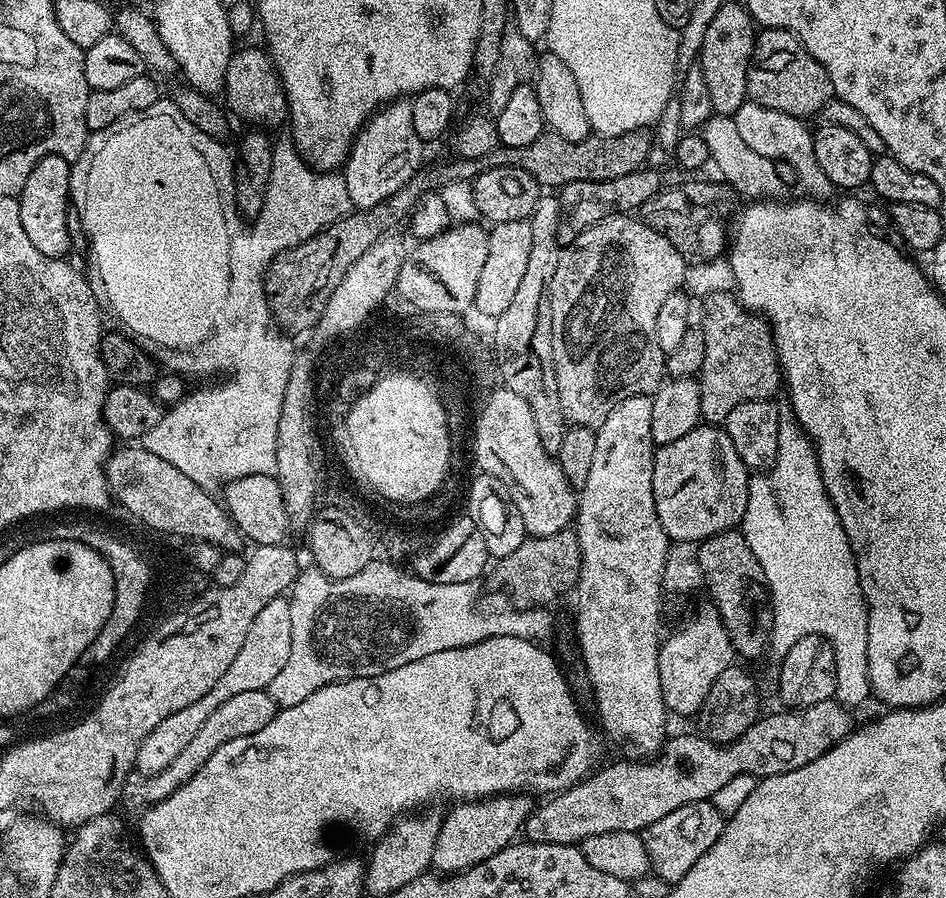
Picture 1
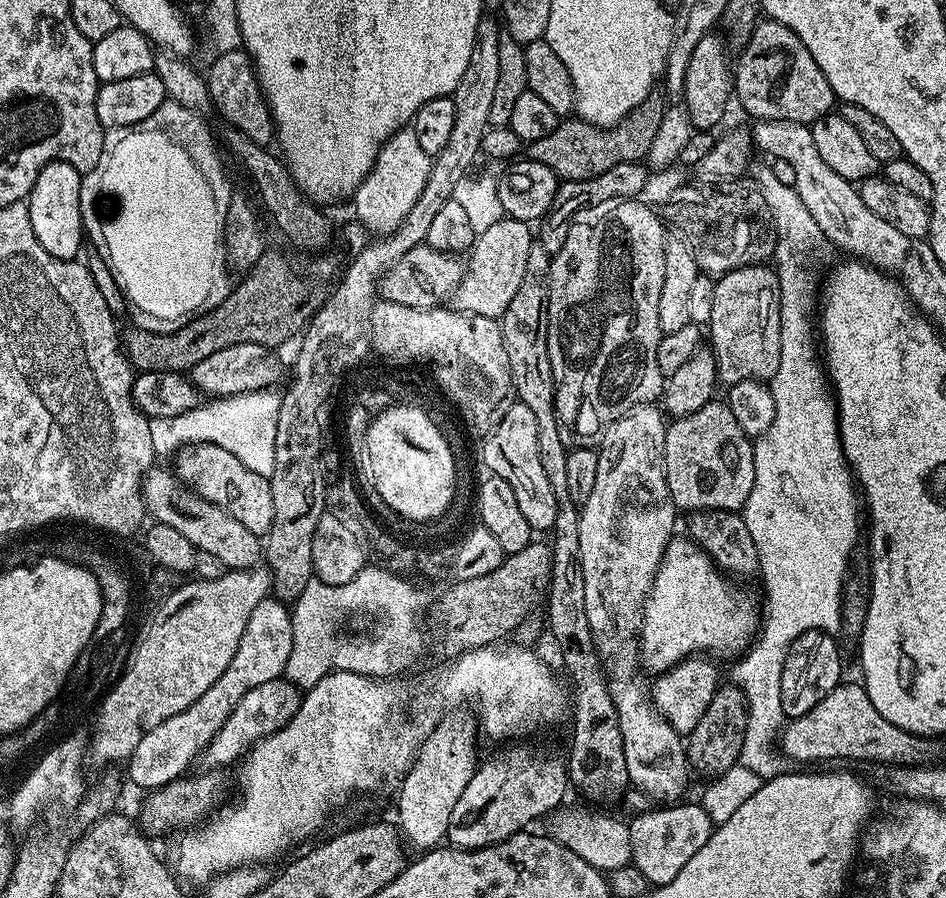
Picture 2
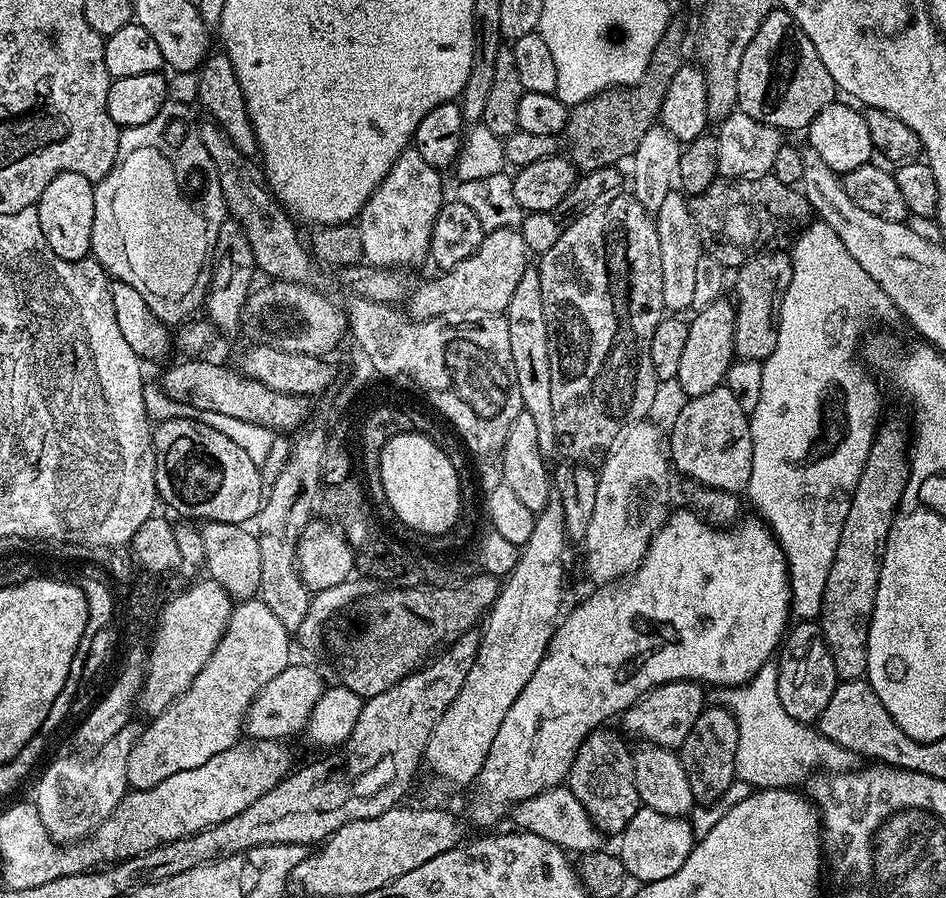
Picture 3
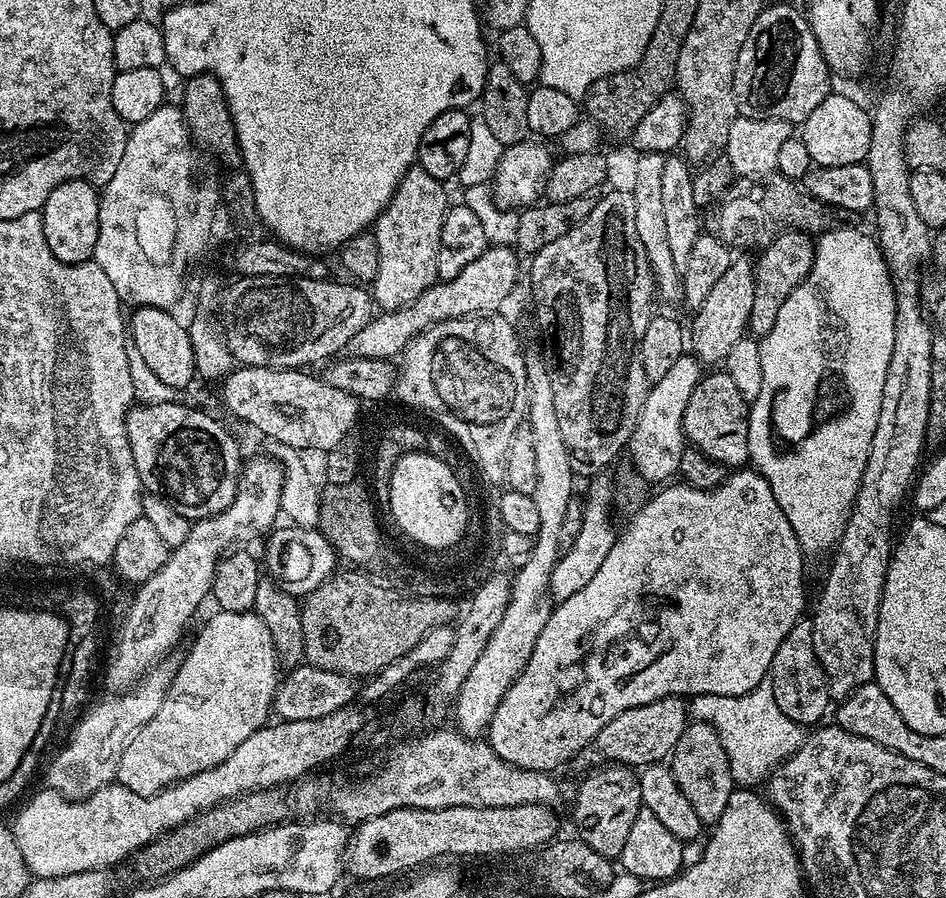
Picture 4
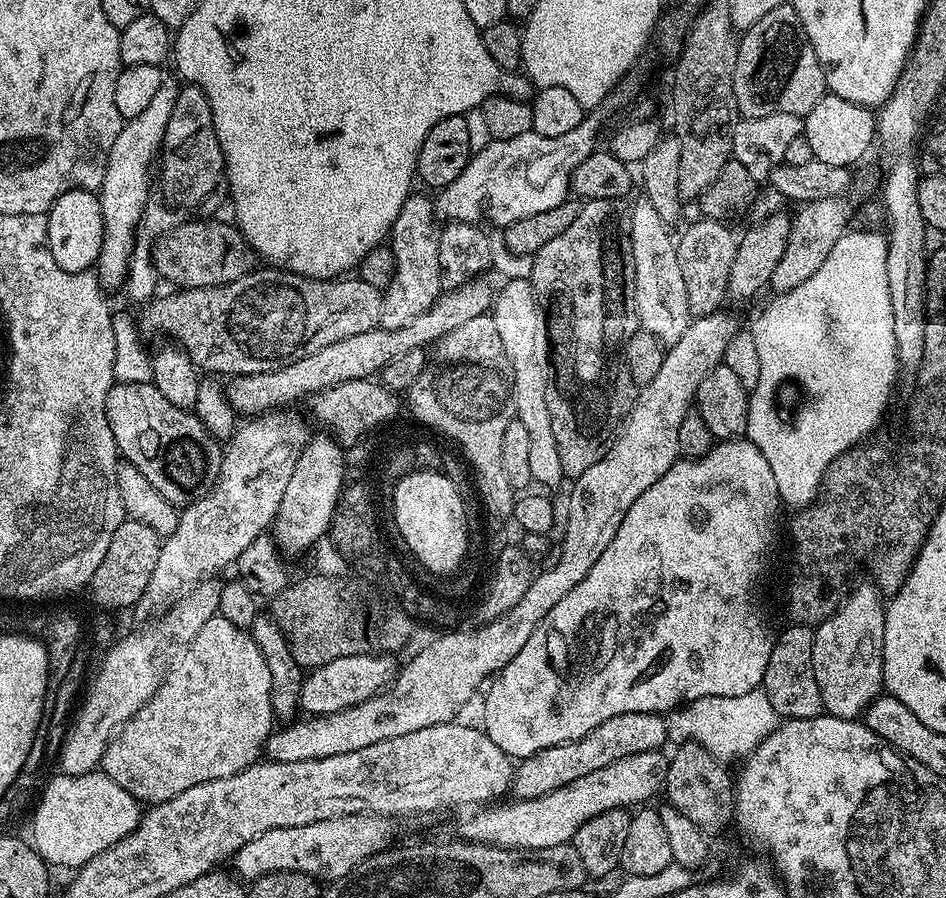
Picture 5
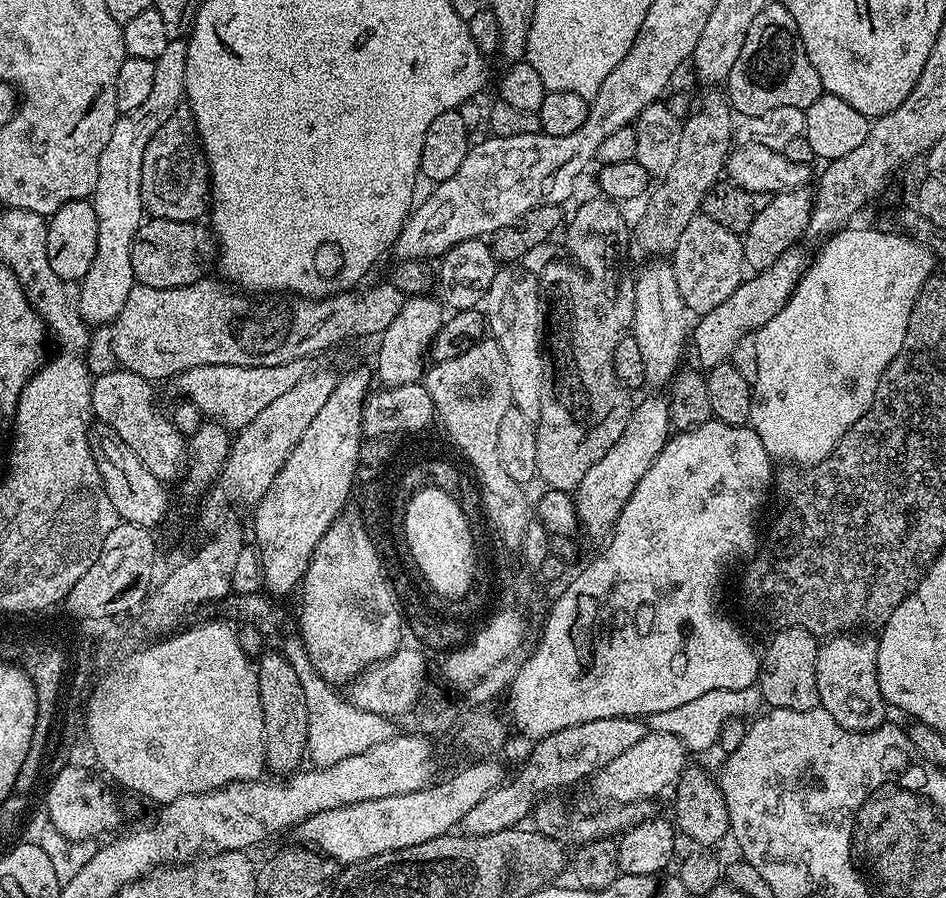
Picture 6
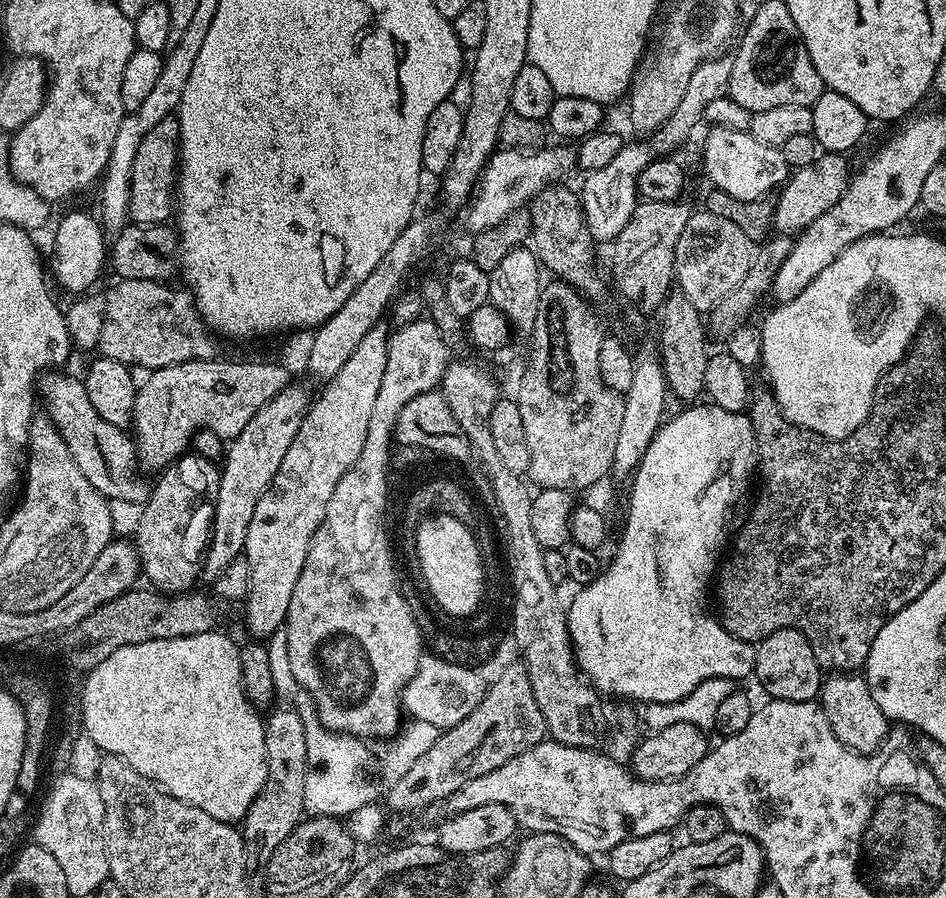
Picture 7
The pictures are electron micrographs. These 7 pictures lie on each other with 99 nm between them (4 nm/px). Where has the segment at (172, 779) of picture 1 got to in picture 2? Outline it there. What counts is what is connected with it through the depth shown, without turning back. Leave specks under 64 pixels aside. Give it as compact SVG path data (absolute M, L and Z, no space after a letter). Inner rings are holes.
M287 678L262 682L262 686L254 686L247 694L242 694L242 702L230 710L230 718L222 722L222 728L198 757L198 764L204 770L222 770L226 764L235 765L244 753L254 747L262 738L282 730L290 718L300 709L302 699L301 689L291 684Z

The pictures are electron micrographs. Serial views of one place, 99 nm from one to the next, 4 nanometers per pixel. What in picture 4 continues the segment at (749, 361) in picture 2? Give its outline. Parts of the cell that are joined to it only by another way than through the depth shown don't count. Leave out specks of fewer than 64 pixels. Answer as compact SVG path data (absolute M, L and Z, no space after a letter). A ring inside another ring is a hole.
M788 231L774 238L759 256L760 260L755 261L754 310L748 323L748 332L753 337L763 338L774 330L774 318L778 318L778 310L782 310L782 302L786 302L786 298L790 298L793 290L810 274L816 257L816 245L809 233Z

